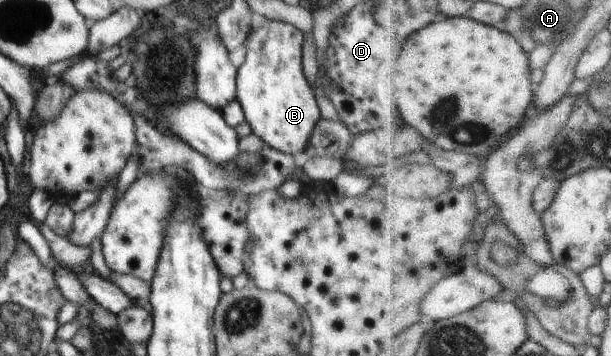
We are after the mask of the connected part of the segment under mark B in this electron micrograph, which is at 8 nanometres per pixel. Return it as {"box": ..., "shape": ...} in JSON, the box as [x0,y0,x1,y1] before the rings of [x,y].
{"box":[236,20,321,154],"shape":[[[269,20],[267,23],[263,23],[261,27],[254,27],[253,31],[249,33],[249,37],[247,37],[247,53],[245,53],[245,61],[237,68],[237,77],[236,77],[236,100],[240,103],[245,121],[249,123],[252,129],[252,133],[260,137],[265,144],[269,145],[273,149],[277,151],[286,153],[286,154],[295,154],[298,152],[304,152],[307,149],[307,145],[309,145],[309,137],[311,137],[311,133],[313,133],[313,129],[315,129],[315,125],[321,121],[321,114],[319,113],[319,106],[317,105],[317,101],[315,101],[315,93],[314,87],[309,85],[309,81],[307,81],[307,77],[305,77],[305,73],[303,73],[303,65],[302,65],[302,46],[304,41],[304,34],[300,29],[297,29],[294,25],[289,24],[288,22],[280,22]]]}

